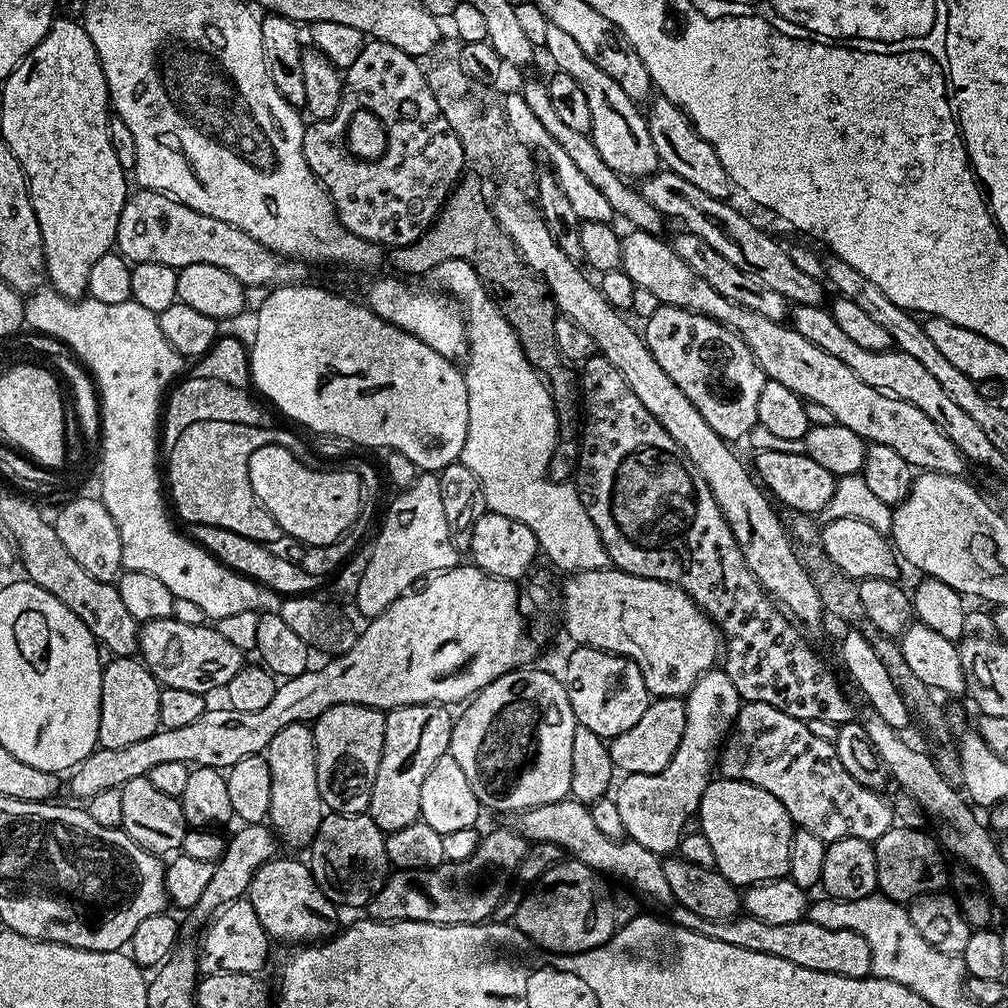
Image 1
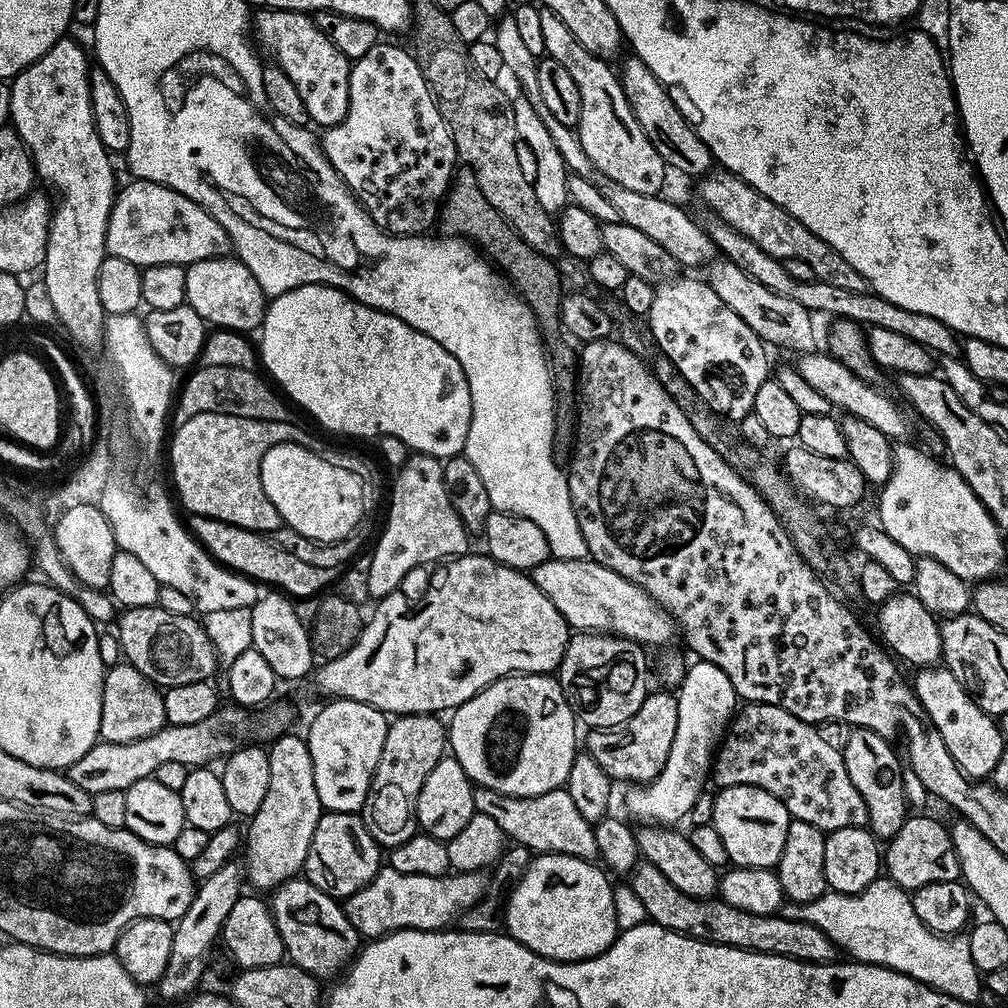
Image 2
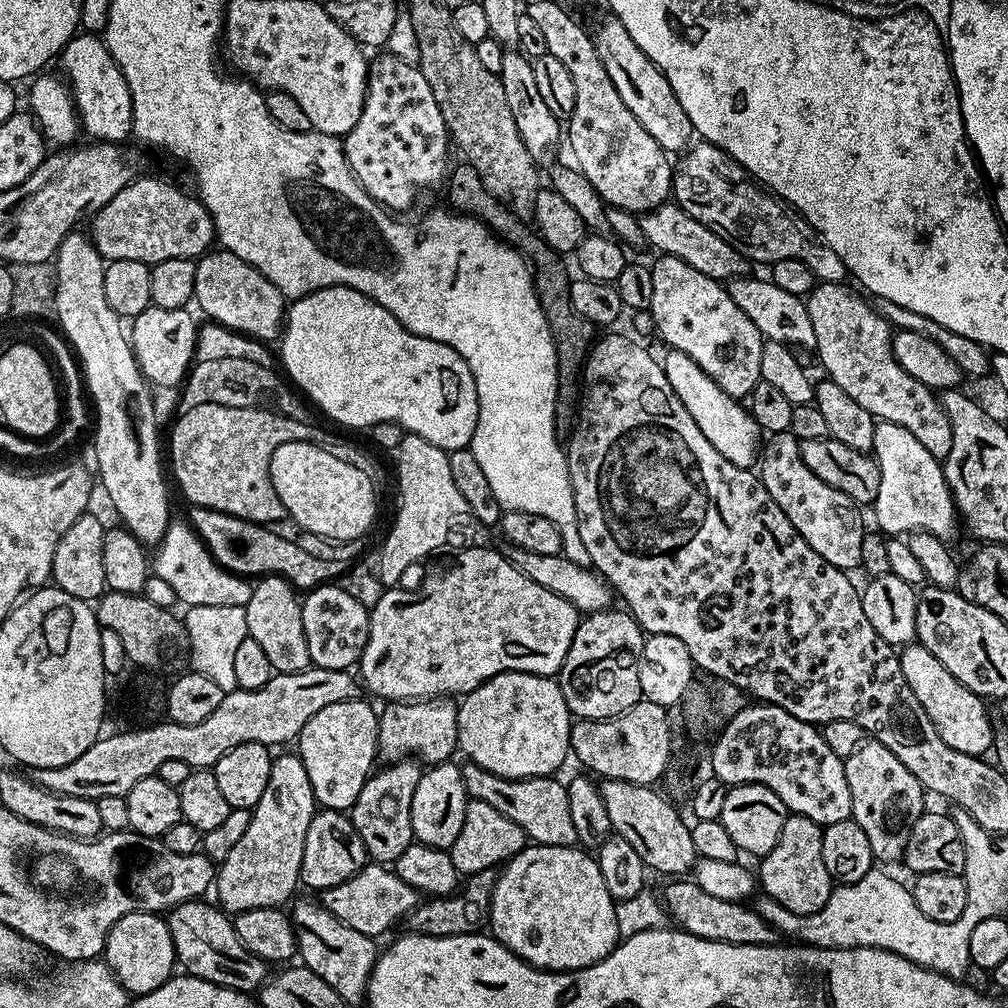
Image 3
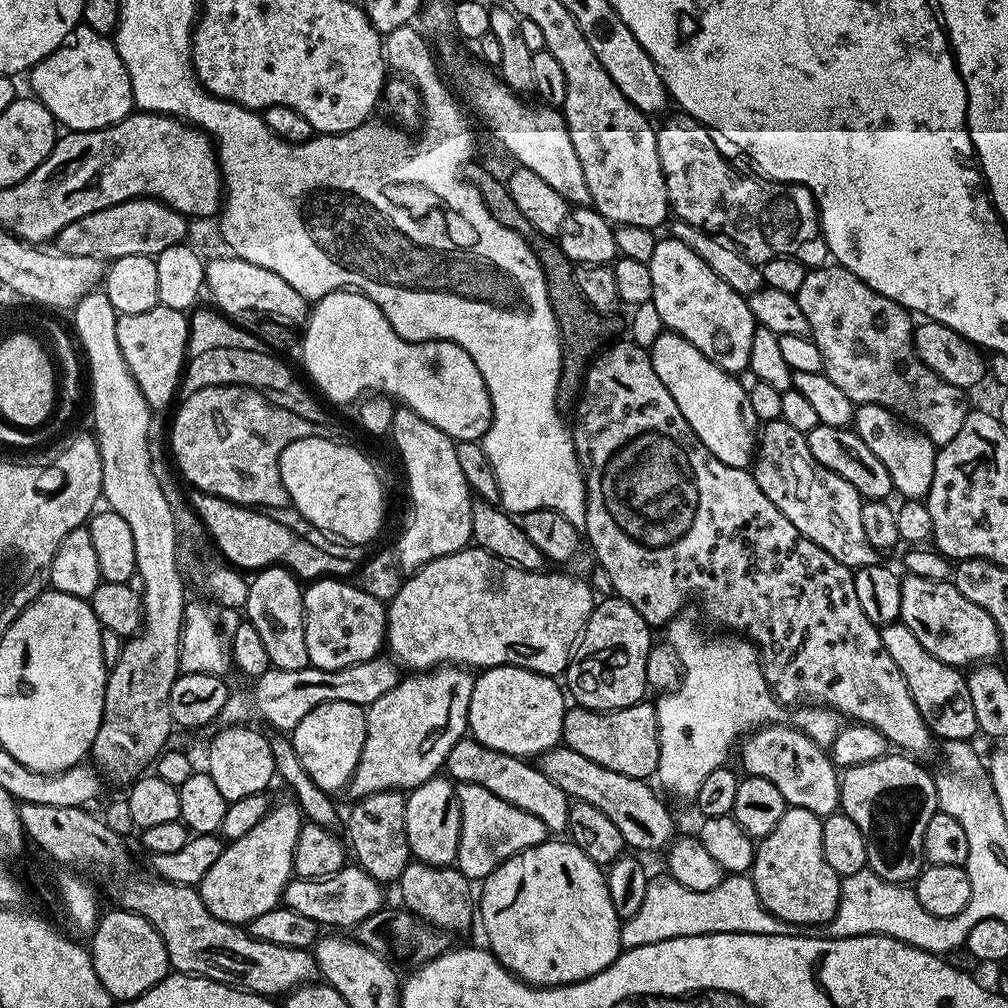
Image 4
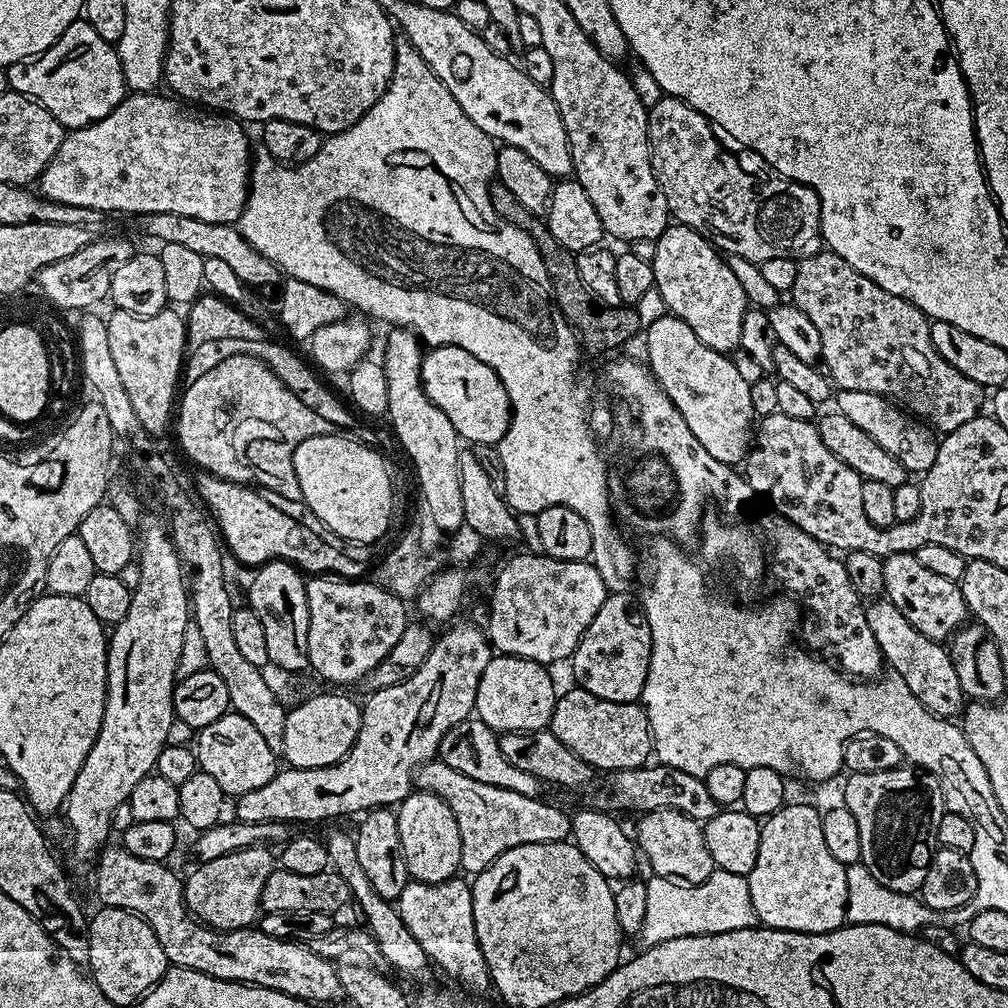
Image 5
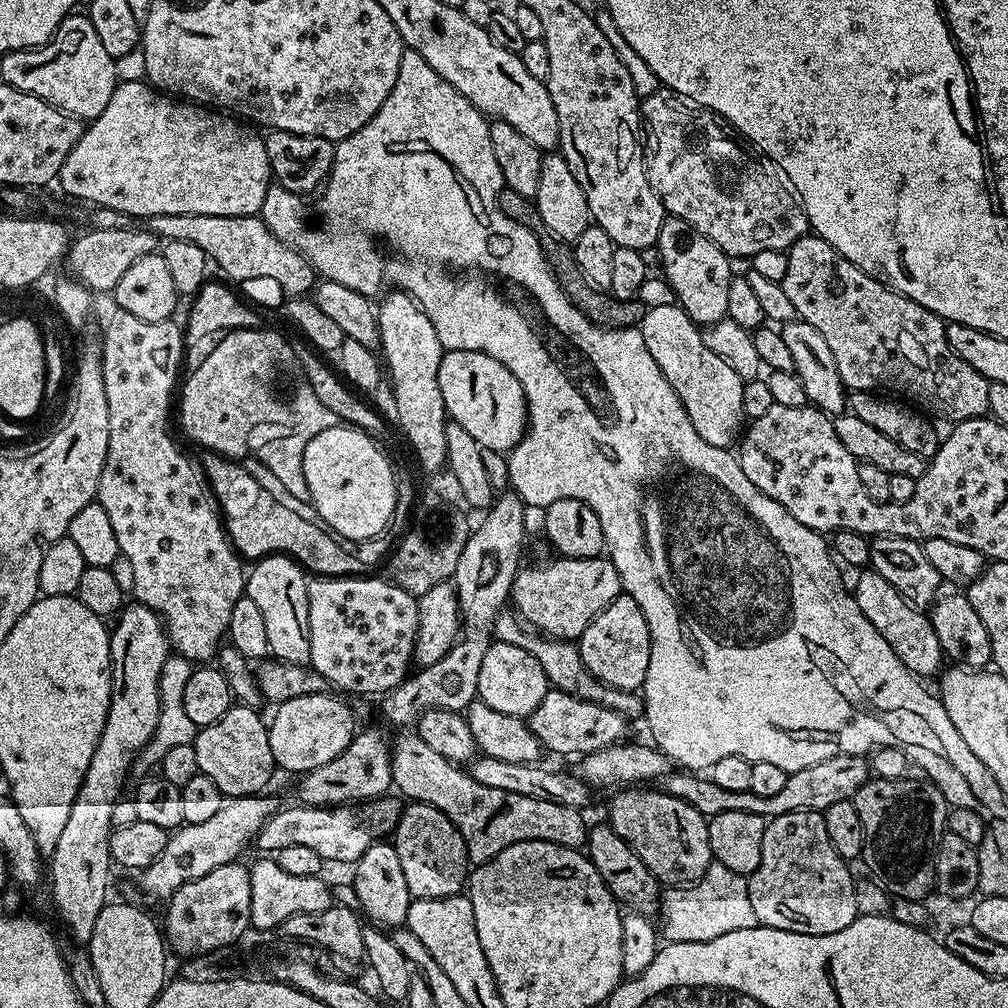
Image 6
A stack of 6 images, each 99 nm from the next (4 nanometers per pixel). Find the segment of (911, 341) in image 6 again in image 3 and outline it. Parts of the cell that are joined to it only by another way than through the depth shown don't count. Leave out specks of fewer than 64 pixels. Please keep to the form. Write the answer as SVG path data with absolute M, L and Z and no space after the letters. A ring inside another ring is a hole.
M820 282L806 297L810 323L814 325L814 352L820 355L820 364L828 371L825 372L827 379L837 383L877 421L889 420L906 426L906 430L942 462L950 454L952 427L941 397L898 366L892 353L892 325L877 314L869 301L867 304L859 296L859 291L851 292L846 285Z

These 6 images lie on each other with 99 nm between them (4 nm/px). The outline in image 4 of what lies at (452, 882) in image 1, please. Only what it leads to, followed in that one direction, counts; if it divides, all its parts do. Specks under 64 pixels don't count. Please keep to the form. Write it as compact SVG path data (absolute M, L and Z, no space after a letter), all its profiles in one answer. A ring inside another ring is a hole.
M346 866L338 870L338 874L330 874L326 878L289 880L282 904L288 910L312 919L319 926L329 924L332 930L352 930L367 916L385 907L383 891L385 889L380 881L366 874L359 866Z

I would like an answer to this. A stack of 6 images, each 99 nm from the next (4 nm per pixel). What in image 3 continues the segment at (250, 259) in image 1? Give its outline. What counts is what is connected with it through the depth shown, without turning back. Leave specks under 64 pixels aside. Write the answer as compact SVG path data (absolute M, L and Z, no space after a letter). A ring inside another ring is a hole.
M156 176L134 178L106 206L102 206L91 217L92 232L90 239L98 254L109 260L137 260L146 265L157 264L166 258L186 258L196 260L213 247L216 240L216 228L206 206L195 195L187 196L180 188L175 188L168 180L159 180Z

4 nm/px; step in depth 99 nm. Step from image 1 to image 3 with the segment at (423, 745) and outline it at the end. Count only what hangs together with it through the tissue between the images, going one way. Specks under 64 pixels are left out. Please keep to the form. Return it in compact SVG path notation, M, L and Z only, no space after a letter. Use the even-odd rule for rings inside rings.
M415 759L397 760L389 763L388 768L373 771L367 782L362 786L362 794L358 794L358 798L352 803L350 815L354 830L358 830L358 834L362 834L362 842L368 851L369 861L385 866L395 865L398 854L402 854L402 850L406 850L406 846L414 843L412 835L412 827L410 826L410 802L414 802L414 786L418 786L421 765Z

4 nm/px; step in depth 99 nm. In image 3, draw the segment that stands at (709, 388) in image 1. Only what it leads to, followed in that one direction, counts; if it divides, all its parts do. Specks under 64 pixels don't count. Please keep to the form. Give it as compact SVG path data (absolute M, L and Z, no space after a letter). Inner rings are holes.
M663 254L650 267L654 278L654 298L650 315L669 349L694 358L697 366L727 396L747 398L760 379L762 346L765 339L759 330L738 310L734 298L721 281L710 278L694 266Z

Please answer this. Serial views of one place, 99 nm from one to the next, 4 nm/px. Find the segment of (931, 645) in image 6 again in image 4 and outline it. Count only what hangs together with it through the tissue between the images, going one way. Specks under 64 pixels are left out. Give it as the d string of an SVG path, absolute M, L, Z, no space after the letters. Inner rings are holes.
M897 622L883 625L880 628L880 637L882 646L886 646L890 658L894 658L894 666L902 670L902 678L906 678L906 686L933 737L940 739L941 736L941 741L944 742L971 741L972 735L977 735L978 729L965 673L934 658L934 654L930 654L930 650L926 650L926 646L922 646L922 642L914 638L914 634L910 634L905 624Z

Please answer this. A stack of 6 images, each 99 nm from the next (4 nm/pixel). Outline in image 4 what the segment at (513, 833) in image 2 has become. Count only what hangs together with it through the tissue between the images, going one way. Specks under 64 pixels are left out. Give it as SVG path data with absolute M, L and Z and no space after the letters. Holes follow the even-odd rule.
M465 738L454 742L454 750L450 750L448 755L446 772L453 781L461 784L486 786L486 790L490 790L490 794L498 794L498 798L502 798L502 802L510 802L510 806L518 806L518 810L526 810L526 814L534 814L534 818L542 818L549 833L564 834L568 831L570 797L562 790L558 790L558 786L554 786L554 782L550 782L550 778L546 778L546 774L542 774L542 770L538 770L535 763L529 762L527 759L502 754L498 750L490 750L486 746L482 746L482 742Z

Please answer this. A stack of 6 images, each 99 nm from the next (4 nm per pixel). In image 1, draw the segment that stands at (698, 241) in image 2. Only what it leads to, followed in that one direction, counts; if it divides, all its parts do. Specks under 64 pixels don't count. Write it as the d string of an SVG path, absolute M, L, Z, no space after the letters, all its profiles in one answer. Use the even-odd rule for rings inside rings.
M528 80L522 87L522 93L526 100L526 105L530 106L531 113L535 115L546 126L547 133L566 150L567 157L578 166L578 171L610 202L617 217L625 216L629 220L631 227L638 232L650 232L653 234L663 233L665 217L660 215L658 210L654 210L654 206L650 206L650 202L646 202L633 187L628 188L629 181L625 177L619 176L614 170L610 170L610 166L606 166L606 162L602 162L602 154L598 154L598 150L594 146L591 135L586 132L579 132L566 126L558 118L558 113L554 111L553 104L550 103L550 94L548 93L547 83L536 80Z

